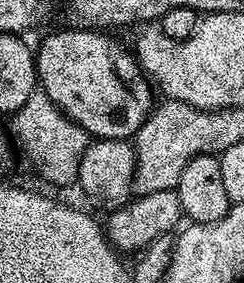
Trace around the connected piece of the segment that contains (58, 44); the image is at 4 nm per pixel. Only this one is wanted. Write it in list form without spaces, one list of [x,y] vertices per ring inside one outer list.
[[[71,26],[65,32],[52,32],[40,48],[35,49],[36,79],[39,87],[78,126],[88,131],[89,137],[101,140],[128,140],[152,113],[154,85],[131,51],[128,52],[115,40],[115,35],[104,30],[89,30],[84,26]]]

